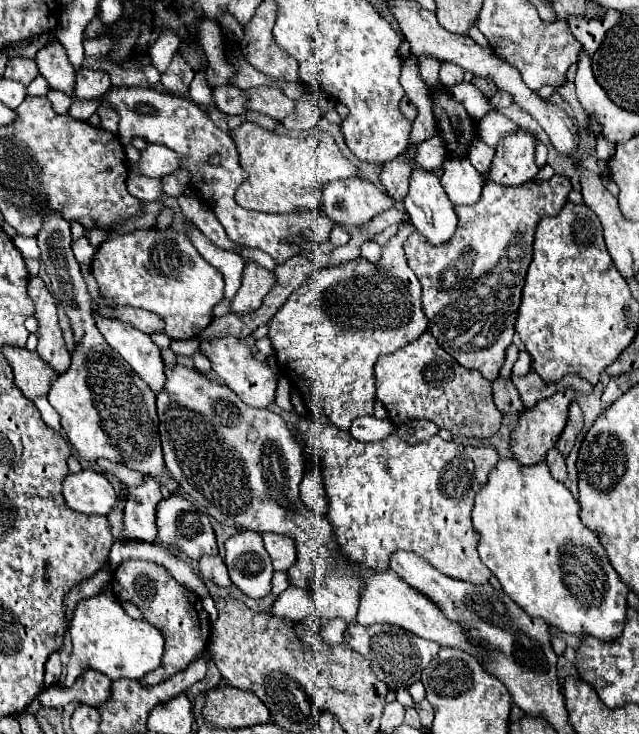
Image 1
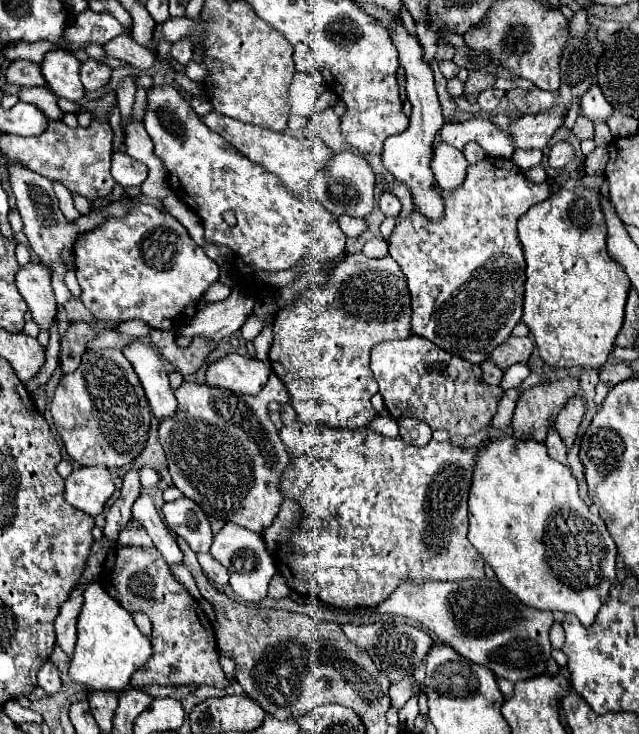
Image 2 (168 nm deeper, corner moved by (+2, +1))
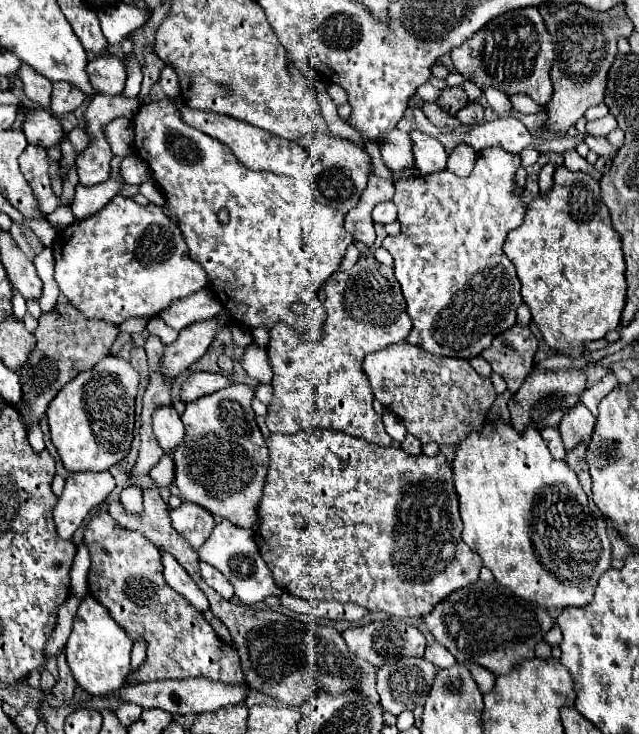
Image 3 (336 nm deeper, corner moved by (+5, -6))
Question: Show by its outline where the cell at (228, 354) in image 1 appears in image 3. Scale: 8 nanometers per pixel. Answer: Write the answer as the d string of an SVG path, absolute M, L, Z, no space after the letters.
M195 371L189 375L189 379L181 385L181 401L191 403L197 397L215 393L229 385L229 379L219 373L207 373L207 371Z

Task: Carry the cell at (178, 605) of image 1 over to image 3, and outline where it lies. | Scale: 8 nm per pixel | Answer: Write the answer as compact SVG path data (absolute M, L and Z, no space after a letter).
M107 509L97 511L85 527L83 543L87 543L91 555L91 569L89 569L89 595L95 597L109 615L117 621L119 627L127 631L131 641L145 641L147 645L147 659L137 673L127 677L127 683L143 683L143 681L161 681L161 679L185 679L185 677L209 677L229 685L245 683L239 655L233 647L225 645L209 621L199 613L185 597L175 593L163 579L161 567L161 553L159 549L147 541L143 535L117 527L113 517Z

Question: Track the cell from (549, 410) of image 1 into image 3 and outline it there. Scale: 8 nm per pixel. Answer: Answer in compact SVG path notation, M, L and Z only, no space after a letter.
M533 367L533 371L527 375L523 387L509 399L507 407L511 413L511 425L517 431L523 431L525 427L545 429L545 427L559 427L559 421L567 409L579 401L581 393L585 391L587 375L577 369L557 369L557 371L545 371L539 367Z

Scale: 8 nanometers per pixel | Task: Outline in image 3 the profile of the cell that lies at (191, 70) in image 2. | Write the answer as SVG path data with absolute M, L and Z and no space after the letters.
M165 67L165 69L161 71L159 85L161 85L161 89L165 91L167 97L177 97L177 95L181 95L181 89L179 89L179 77L177 77L177 73L175 73L171 67Z

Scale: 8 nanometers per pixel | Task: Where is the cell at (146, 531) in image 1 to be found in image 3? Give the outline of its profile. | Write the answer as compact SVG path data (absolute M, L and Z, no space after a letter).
M161 551L161 557L163 557L163 567L165 567L165 571L163 571L165 581L179 595L183 595L195 609L207 611L209 609L209 601L205 599L205 593L195 585L195 581L187 575L187 571L171 555L165 555L165 551Z

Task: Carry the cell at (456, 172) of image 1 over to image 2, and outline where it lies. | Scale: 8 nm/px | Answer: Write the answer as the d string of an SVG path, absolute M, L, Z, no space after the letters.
M448 144L434 146L432 172L442 190L452 192L452 190L460 188L460 184L464 184L466 170L468 170L468 162L466 162L462 150L456 150Z

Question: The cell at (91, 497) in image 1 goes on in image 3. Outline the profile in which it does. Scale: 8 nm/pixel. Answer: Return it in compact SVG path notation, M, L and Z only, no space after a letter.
M109 471L71 473L65 481L65 489L53 509L57 531L63 539L69 539L91 509L99 507L105 497L115 489L115 479Z

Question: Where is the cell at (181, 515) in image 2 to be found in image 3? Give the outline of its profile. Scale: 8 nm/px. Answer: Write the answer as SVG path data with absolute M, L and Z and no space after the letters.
M183 503L181 507L171 509L171 521L173 527L191 543L193 549L199 549L215 527L213 515L193 503Z

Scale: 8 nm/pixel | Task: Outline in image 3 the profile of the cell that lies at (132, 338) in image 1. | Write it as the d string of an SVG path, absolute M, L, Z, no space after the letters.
M161 407L153 413L153 433L165 453L173 453L173 449L183 443L185 427L173 407Z

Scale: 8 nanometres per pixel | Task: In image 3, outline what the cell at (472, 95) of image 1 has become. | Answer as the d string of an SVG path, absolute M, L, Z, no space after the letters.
M423 83L423 85L419 85L415 93L417 93L423 101L435 101L435 99L441 95L441 91L439 91L437 87L433 87L431 83Z

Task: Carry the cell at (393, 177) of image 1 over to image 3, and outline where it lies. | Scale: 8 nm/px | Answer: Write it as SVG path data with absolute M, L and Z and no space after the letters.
M389 201L389 203L379 203L375 209L373 209L373 221L379 223L379 225L387 225L387 223L393 223L397 219L397 207Z

